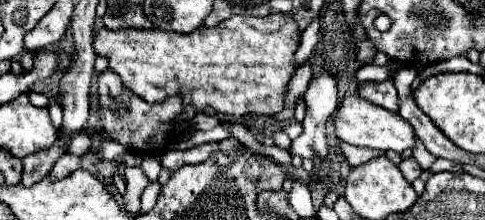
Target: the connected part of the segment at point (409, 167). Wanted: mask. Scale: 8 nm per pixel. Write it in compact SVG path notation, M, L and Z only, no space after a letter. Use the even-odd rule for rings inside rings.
M407 157L407 159L403 159L403 161L399 163L399 169L401 169L403 177L405 177L409 183L415 181L415 179L421 175L421 165L415 161L415 157Z

